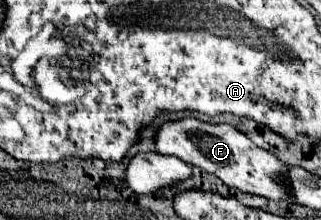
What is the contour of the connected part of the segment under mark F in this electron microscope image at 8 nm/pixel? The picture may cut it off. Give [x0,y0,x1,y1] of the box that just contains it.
[156,117,296,203]

